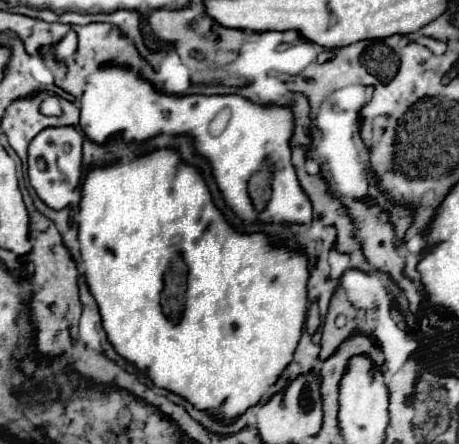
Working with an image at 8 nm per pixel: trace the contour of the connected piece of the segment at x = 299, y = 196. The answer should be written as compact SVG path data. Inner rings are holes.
M103 63L99 65L99 69L89 77L83 95L79 97L79 105L81 105L81 127L85 131L85 135L95 141L95 143L105 143L109 139L109 135L113 133L123 133L125 137L133 137L137 141L149 139L153 135L159 133L167 133L167 135L177 135L177 133L189 133L195 137L195 147L201 155L205 155L211 161L213 167L213 177L227 201L227 205L247 223L253 221L273 221L273 223L309 223L313 219L311 213L311 201L305 195L305 191L301 189L301 183L297 179L295 167L291 163L291 137L293 137L293 129L295 129L295 115L291 107L285 105L257 105L245 97L239 95L165 95L161 91L157 91L147 79L143 79L137 71L123 67L123 65L111 65L111 63ZM227 107L227 121L221 121L223 127L213 127L213 119ZM263 165L271 167L273 171L273 193L271 199L267 203L267 207L263 211L255 211L249 191L247 191L247 181L249 177L261 169Z

